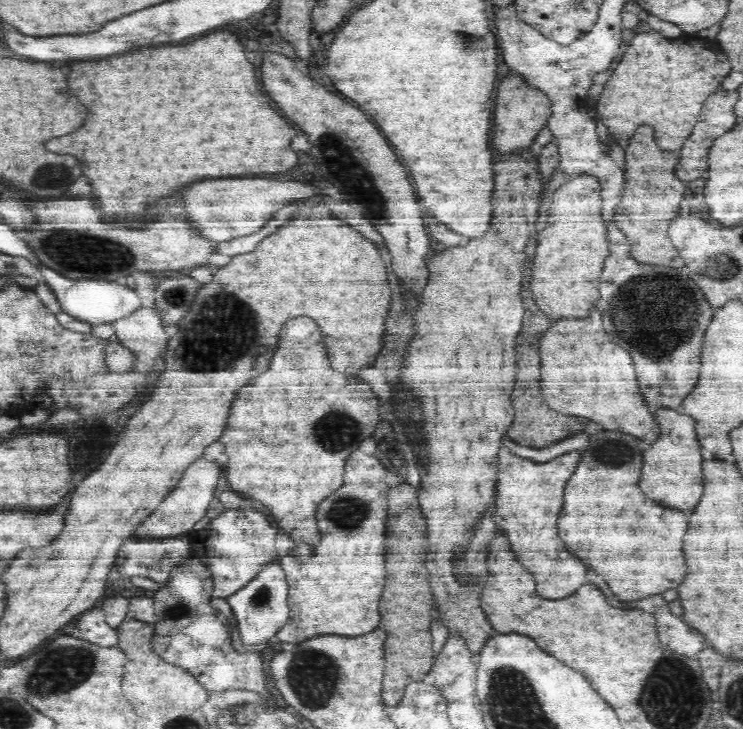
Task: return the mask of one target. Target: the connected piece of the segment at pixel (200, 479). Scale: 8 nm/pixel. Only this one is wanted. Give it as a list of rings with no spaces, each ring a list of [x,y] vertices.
[[[203,457],[196,460],[180,478],[180,482],[173,487],[166,498],[159,503],[158,508],[143,520],[138,528],[133,532],[132,537],[135,540],[156,540],[168,538],[168,536],[182,536],[192,531],[192,527],[198,520],[205,516],[209,502],[212,502],[214,496],[214,486],[218,482],[218,466],[212,462],[204,462]]]

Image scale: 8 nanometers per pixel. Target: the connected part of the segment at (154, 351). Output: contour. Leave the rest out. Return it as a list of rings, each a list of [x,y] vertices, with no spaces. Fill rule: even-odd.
[[[137,308],[130,316],[111,323],[113,337],[133,354],[130,372],[147,375],[160,368],[156,360],[161,360],[168,342],[162,323],[157,312],[148,308]]]

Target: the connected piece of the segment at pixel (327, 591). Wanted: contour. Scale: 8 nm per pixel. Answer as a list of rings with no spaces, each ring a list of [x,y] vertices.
[[[360,448],[354,450],[346,462],[344,462],[344,484],[334,490],[326,500],[322,500],[316,508],[316,522],[320,528],[320,544],[312,556],[294,554],[294,547],[289,550],[292,554],[279,557],[282,567],[285,568],[290,580],[289,587],[289,615],[290,618],[278,629],[275,634],[276,644],[299,644],[309,639],[314,634],[335,634],[356,636],[366,634],[374,630],[380,622],[378,614],[378,600],[384,590],[384,560],[382,560],[382,534],[386,528],[389,502],[386,499],[389,491],[386,468],[380,463],[378,456],[364,454]]]

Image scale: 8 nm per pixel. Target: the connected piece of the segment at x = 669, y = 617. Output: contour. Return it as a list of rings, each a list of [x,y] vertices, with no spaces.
[[[648,596],[640,600],[640,608],[654,614],[658,624],[658,641],[670,650],[686,656],[696,656],[706,648],[706,636],[696,628],[690,628],[682,618],[674,616],[662,596]]]

